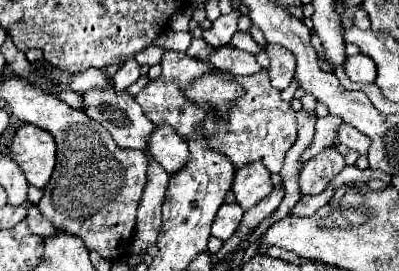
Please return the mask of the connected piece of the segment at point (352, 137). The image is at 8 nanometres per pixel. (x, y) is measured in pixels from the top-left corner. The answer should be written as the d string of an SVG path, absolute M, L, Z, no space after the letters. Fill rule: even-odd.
M343 124L337 132L337 142L345 144L349 150L355 150L359 156L367 156L367 148L371 146L371 140L363 136L359 130L355 130L351 124Z

